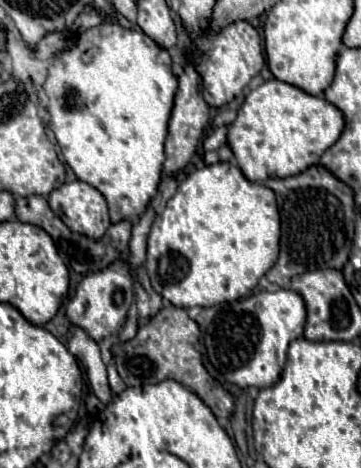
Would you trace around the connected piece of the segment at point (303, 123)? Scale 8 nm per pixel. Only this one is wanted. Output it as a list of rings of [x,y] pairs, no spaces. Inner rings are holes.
[[[273,78],[273,80],[263,82],[261,86],[257,86],[245,96],[245,102],[241,104],[237,112],[237,118],[227,130],[227,144],[233,150],[237,164],[247,180],[263,182],[265,174],[273,178],[287,178],[317,164],[321,154],[339,138],[343,124],[345,124],[343,114],[333,104],[329,104],[325,98],[311,96],[287,82]]]

